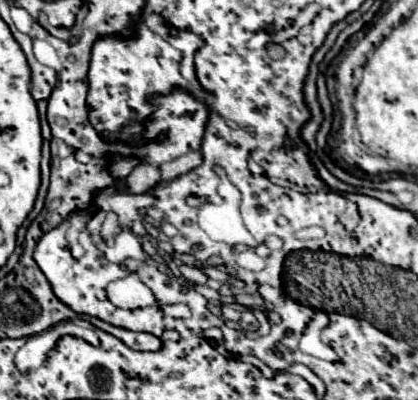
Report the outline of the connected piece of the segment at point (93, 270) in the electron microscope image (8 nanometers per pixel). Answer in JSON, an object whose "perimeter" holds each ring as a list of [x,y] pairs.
{"perimeter":[[[66,224],[58,226],[50,232],[46,232],[40,240],[38,246],[34,250],[33,258],[38,264],[38,268],[42,270],[42,274],[48,278],[56,298],[66,304],[70,310],[78,312],[78,314],[88,314],[88,316],[96,316],[112,326],[118,328],[128,328],[134,332],[148,332],[157,337],[161,337],[165,330],[178,330],[179,319],[174,319],[169,316],[162,315],[162,311],[158,307],[138,308],[135,310],[122,310],[116,308],[108,298],[106,298],[106,286],[109,283],[108,268],[102,264],[104,254],[97,250],[95,257],[90,257],[86,254],[78,260],[74,260],[70,256],[70,244],[66,240]]]}

